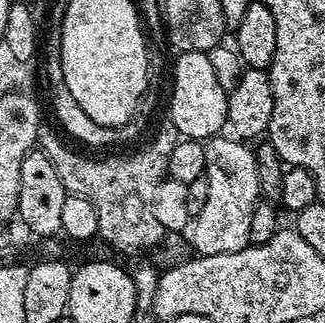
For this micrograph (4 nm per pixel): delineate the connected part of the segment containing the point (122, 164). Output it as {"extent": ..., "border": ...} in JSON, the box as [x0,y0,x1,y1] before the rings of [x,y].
{"extent":[38,120,181,254],"border":[[[170,120],[148,140],[147,146],[132,154],[111,154],[108,158],[86,158],[75,150],[70,150],[47,124],[39,127],[38,149],[57,168],[61,184],[65,184],[68,194],[76,194],[97,208],[98,237],[111,248],[123,254],[139,254],[142,250],[154,251],[165,237],[163,225],[155,215],[155,193],[167,178],[169,155],[181,141],[181,135]]]}

